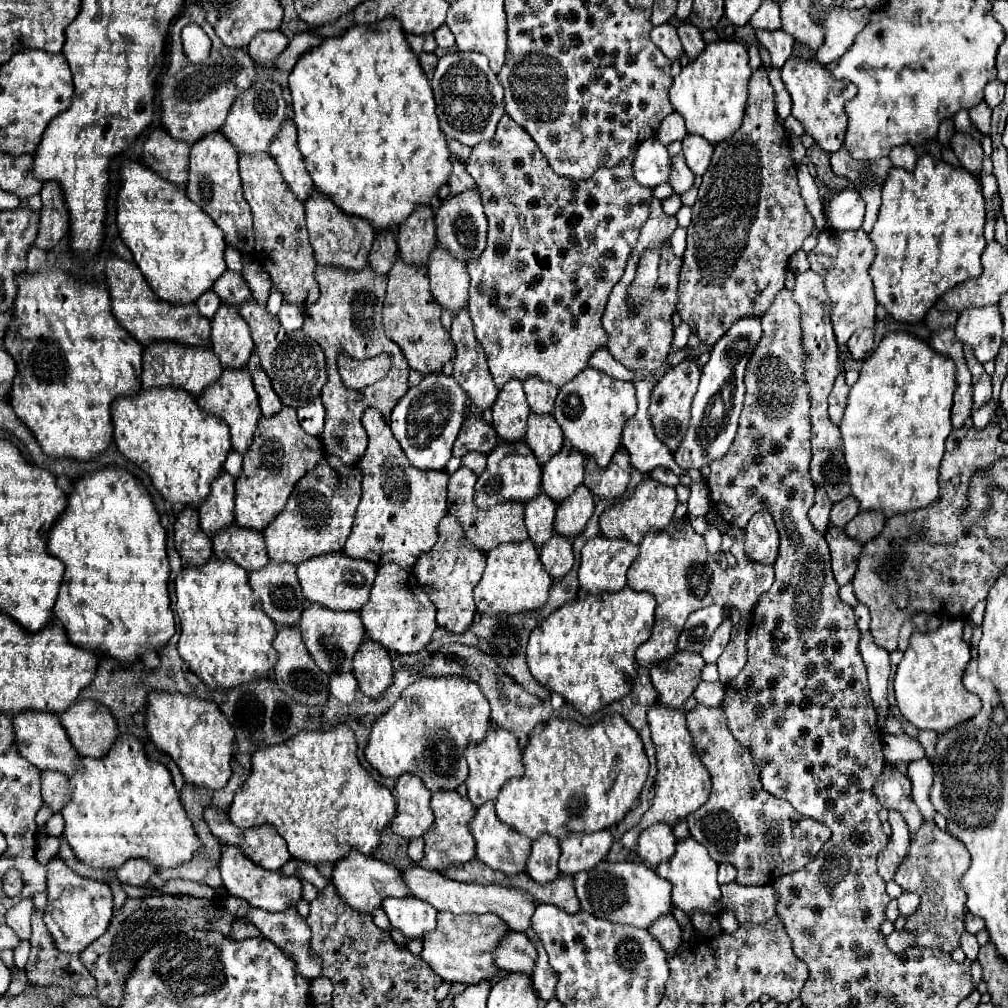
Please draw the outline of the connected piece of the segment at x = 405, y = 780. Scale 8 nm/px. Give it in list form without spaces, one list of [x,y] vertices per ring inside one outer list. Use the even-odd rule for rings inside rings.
[[[400,775],[396,781],[396,817],[390,829],[406,839],[422,837],[434,823],[430,811],[430,791],[414,775]]]

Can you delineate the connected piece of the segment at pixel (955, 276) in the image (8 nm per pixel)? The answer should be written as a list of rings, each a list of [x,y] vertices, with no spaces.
[[[924,153],[916,161],[914,171],[900,171],[900,167],[892,167],[882,187],[882,207],[878,219],[870,231],[870,239],[876,247],[876,257],[870,265],[876,301],[884,305],[886,311],[898,321],[916,323],[924,319],[926,311],[944,291],[982,273],[980,255],[986,247],[984,219],[986,213],[982,185],[970,171],[952,167],[950,163],[936,159],[930,153]]]

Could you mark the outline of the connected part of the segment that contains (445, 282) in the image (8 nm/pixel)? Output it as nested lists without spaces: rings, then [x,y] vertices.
[[[436,247],[428,257],[428,275],[432,295],[442,307],[458,311],[468,303],[468,271],[466,263],[448,255],[444,247]]]

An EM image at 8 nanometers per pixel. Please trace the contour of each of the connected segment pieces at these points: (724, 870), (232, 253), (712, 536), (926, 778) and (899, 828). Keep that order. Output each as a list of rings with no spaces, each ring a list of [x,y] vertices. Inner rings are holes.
[[[722,863],[718,867],[718,883],[726,885],[726,883],[732,883],[734,879],[736,879],[736,869],[732,865],[728,865],[728,863]]]
[[[228,245],[228,247],[226,247],[226,253],[224,253],[224,259],[226,259],[228,269],[232,269],[232,271],[236,271],[236,273],[242,269],[242,257],[240,257],[240,251],[238,251],[236,247]]]
[[[708,527],[708,531],[704,533],[704,541],[708,547],[708,553],[712,557],[716,557],[716,561],[720,561],[720,531],[716,527]]]
[[[926,757],[918,759],[918,761],[912,761],[908,765],[908,777],[912,781],[912,799],[914,799],[914,803],[918,805],[918,809],[922,811],[922,815],[928,821],[934,821],[936,809],[932,807],[930,797],[928,797],[928,789],[930,789],[932,777],[934,777],[930,761]]]
[[[896,811],[888,813],[888,823],[892,825],[892,837],[878,855],[878,873],[884,881],[894,879],[896,871],[900,869],[900,865],[906,859],[908,843],[910,843],[908,825],[904,823],[904,819],[900,819],[900,815],[896,815]]]

